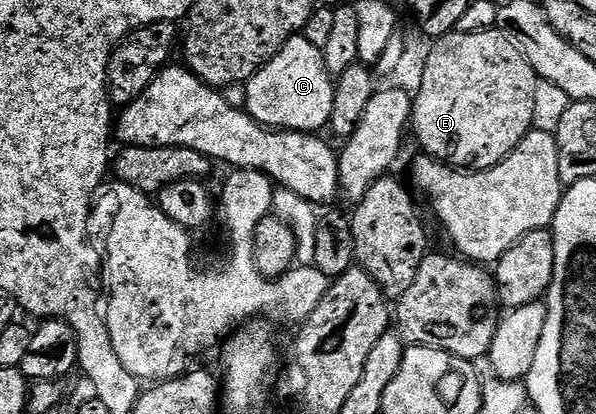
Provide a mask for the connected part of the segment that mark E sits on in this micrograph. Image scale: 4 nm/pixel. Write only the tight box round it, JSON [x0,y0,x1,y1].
[410,29,537,171]

